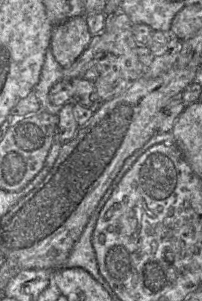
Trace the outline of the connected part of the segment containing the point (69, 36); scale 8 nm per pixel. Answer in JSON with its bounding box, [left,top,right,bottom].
[50,16,91,68]

